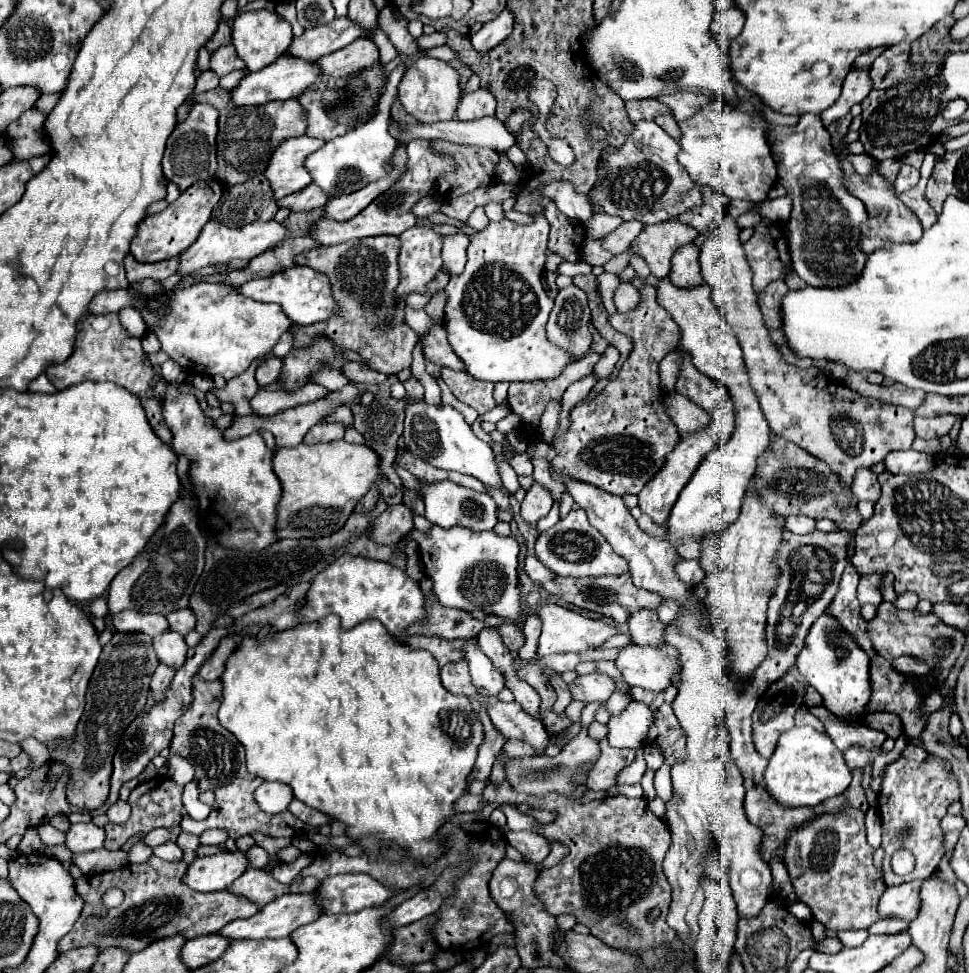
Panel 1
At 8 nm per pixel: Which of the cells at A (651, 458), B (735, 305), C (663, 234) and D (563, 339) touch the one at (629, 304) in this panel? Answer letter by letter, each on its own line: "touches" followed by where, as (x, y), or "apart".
A: touches (634, 308)
B: apart
C: apart
D: apart

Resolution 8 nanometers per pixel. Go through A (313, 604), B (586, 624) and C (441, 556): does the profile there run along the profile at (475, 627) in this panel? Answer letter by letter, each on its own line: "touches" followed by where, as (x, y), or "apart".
A: touches (426, 617)
B: apart
C: touches (450, 607)

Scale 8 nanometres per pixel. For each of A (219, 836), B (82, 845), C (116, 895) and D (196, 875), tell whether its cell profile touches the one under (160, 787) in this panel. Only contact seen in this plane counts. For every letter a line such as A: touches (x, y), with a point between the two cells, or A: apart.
A: apart
B: touches (105, 836)
C: apart
D: apart

